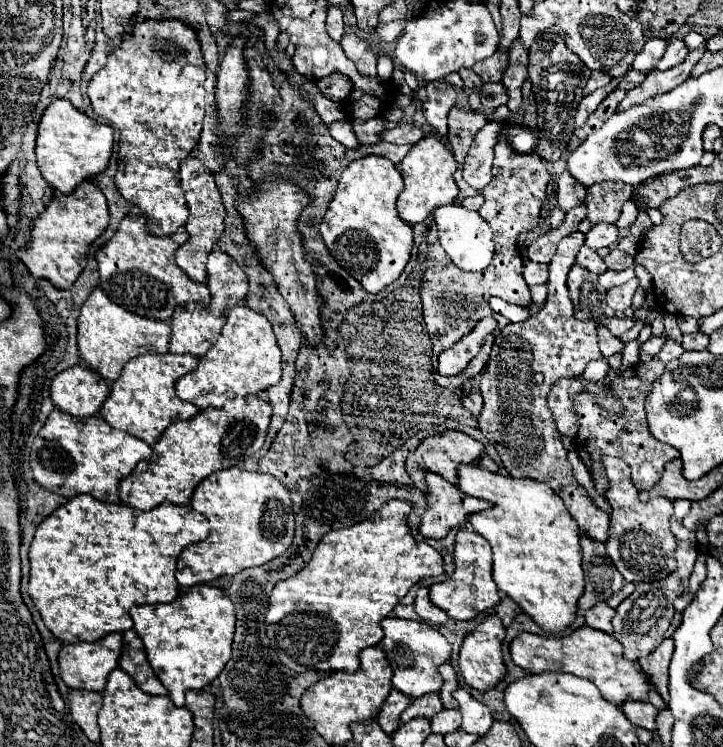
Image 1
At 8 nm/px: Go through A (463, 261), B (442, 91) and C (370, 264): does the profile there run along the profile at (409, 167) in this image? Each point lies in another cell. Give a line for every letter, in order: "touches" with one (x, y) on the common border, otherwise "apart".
A: touches (442, 205)
B: touches (438, 135)
C: touches (398, 197)

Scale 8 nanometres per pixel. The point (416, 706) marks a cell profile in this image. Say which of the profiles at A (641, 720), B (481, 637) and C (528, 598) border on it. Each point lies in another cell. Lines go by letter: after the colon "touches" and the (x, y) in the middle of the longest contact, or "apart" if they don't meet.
A: apart
B: apart
C: apart

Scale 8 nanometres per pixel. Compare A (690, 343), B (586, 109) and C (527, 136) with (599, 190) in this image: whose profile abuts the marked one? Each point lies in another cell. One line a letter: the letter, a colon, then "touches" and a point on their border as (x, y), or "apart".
A: apart
B: apart
C: apart

